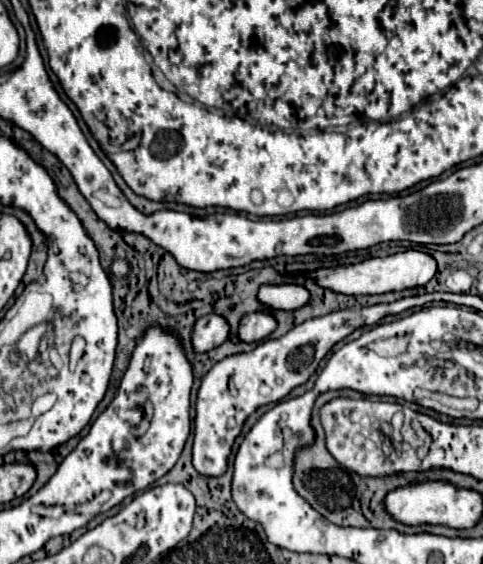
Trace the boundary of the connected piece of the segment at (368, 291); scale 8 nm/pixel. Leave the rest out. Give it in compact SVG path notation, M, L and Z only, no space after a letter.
M409 249L403 253L395 253L389 257L373 257L357 265L347 265L347 267L333 267L333 269L319 269L315 273L309 273L317 281L317 285L327 287L335 293L343 295L373 295L373 293L389 293L389 291L403 291L409 287L421 287L425 285L433 275L435 275L435 261L433 257Z

